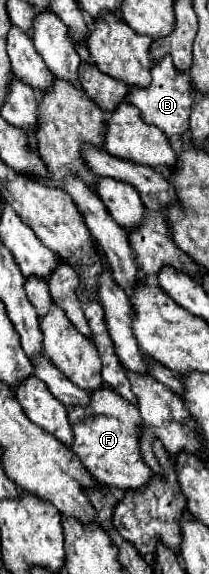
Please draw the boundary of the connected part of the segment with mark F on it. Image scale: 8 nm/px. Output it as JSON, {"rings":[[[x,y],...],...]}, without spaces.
{"rings":[[[103,386],[91,392],[91,404],[87,408],[69,410],[69,420],[75,434],[75,442],[71,448],[99,484],[117,486],[119,490],[143,488],[149,484],[153,474],[139,450],[143,420],[133,404],[121,398],[115,390]]]}

